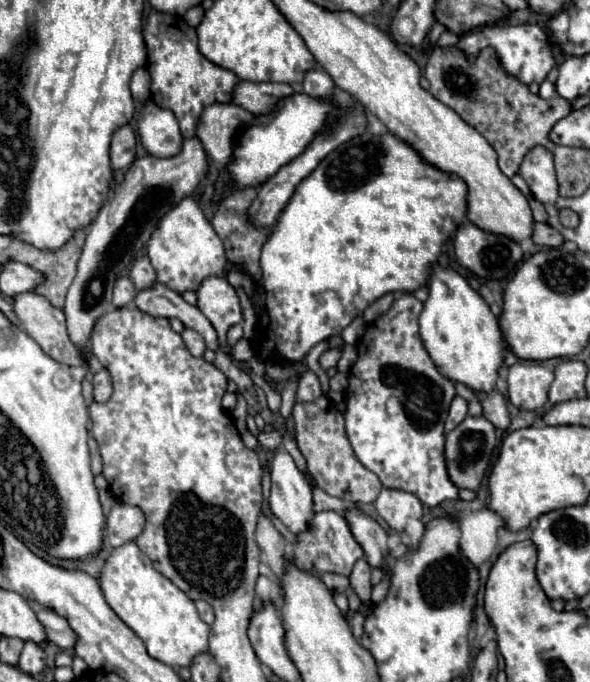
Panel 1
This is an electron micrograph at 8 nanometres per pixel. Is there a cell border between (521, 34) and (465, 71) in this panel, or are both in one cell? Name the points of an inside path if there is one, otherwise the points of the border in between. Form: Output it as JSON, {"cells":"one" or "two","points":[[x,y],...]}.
{"cells":"two","points":[[456,46],[465,54],[467,60],[471,62],[474,62],[479,57],[481,50],[491,47],[496,52],[499,64],[509,76]]}

